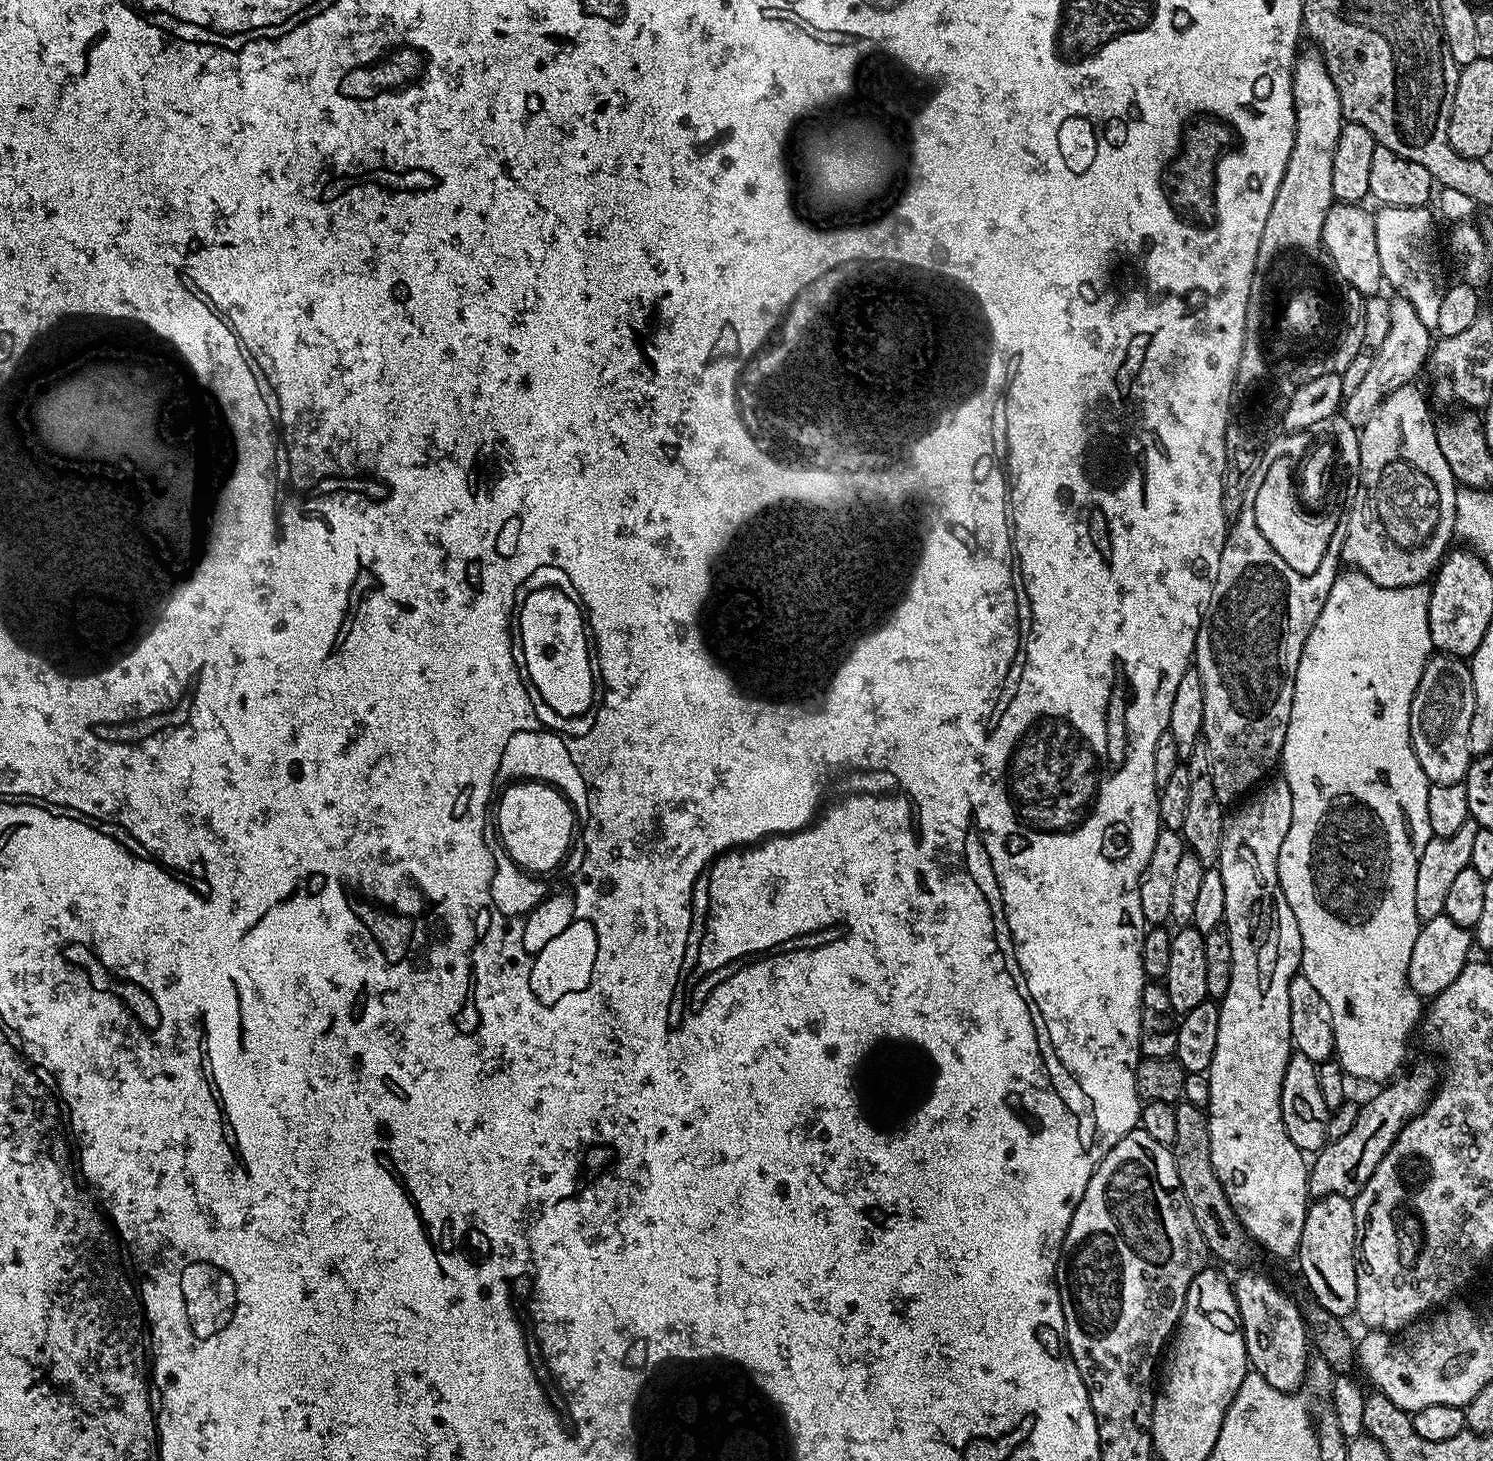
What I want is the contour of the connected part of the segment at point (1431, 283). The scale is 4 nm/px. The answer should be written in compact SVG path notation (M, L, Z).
M1383 205L1374 214L1375 237L1378 243L1379 262L1382 264L1385 283L1397 291L1396 294L1414 306L1418 318L1428 329L1434 330L1438 324L1439 307L1446 287L1441 266L1434 262L1434 220L1429 207L1390 207Z

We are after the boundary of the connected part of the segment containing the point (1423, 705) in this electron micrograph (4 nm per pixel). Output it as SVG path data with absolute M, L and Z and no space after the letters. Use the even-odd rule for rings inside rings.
M1436 654L1429 659L1424 665L1424 673L1418 682L1418 686L1414 690L1414 698L1410 702L1410 738L1414 746L1414 754L1418 758L1418 762L1422 766L1422 770L1426 774L1426 778L1433 784L1459 784L1468 775L1468 766L1472 763L1474 757L1472 751L1468 749L1468 739L1470 738L1470 719L1468 715L1474 710L1474 690L1472 689L1472 669L1461 657L1445 656Z

